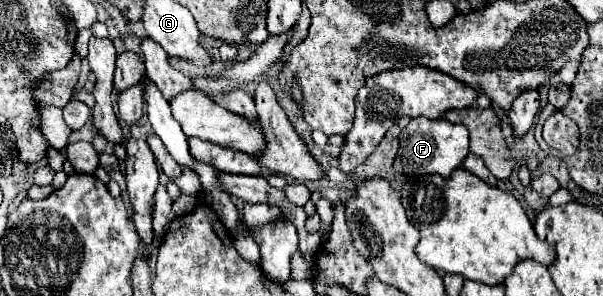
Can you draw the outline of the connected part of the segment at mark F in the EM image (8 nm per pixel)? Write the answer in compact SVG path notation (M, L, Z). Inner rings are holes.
M412 119L400 133L400 149L394 159L394 173L402 175L432 175L438 173L448 177L454 169L458 169L468 155L468 129L464 125L452 125L444 119Z

